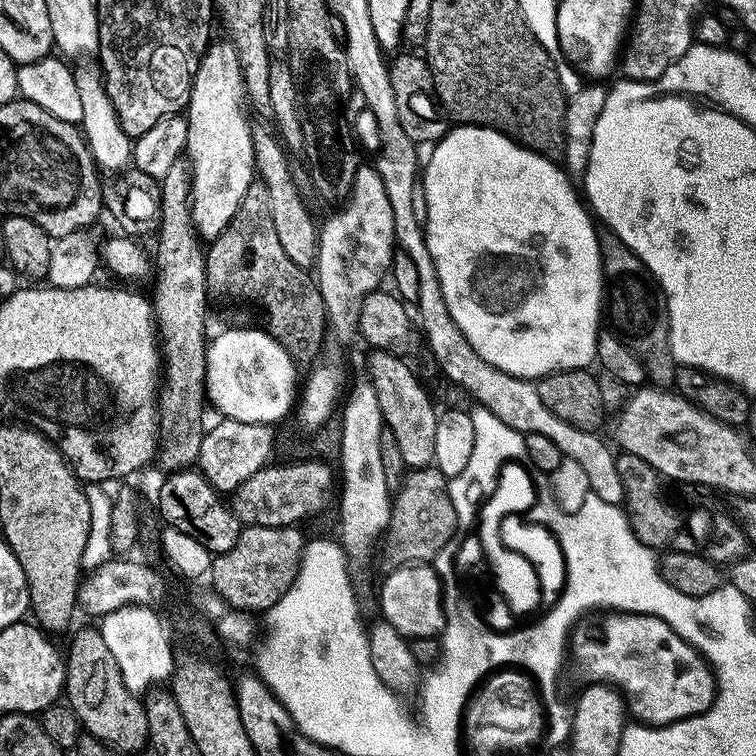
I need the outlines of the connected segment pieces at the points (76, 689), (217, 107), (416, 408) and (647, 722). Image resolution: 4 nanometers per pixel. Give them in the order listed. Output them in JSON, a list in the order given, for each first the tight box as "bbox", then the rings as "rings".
[{"bbox":[66,629,150,753],"rings":[[[99,629],[82,631],[75,638],[71,650],[68,650],[66,659],[66,702],[78,715],[85,733],[115,751],[143,753],[148,747],[150,734],[147,707],[124,683],[118,662],[115,661],[114,654],[110,653]]]},{"bbox":[186,42,258,242],"rings":[[[223,42],[224,44],[213,43],[209,47],[208,52],[204,55],[204,61],[202,66],[198,70],[198,78],[194,82],[194,90],[192,91],[192,97],[188,103],[186,109],[186,119],[189,126],[189,138],[186,151],[187,159],[191,163],[192,170],[192,218],[193,226],[196,230],[196,234],[204,242],[213,242],[223,234],[223,231],[230,226],[230,222],[234,222],[234,214],[238,214],[238,210],[242,206],[242,202],[246,198],[246,194],[250,190],[252,184],[257,183],[258,173],[256,171],[256,155],[254,154],[254,138],[252,137],[254,131],[254,125],[248,121],[248,112],[244,109],[244,102],[246,106],[246,87],[244,84],[244,71],[240,65],[240,59],[238,58],[238,50],[230,42]]]},{"bbox":[367,351,441,469],"rings":[[[373,351],[368,360],[367,379],[378,394],[378,406],[382,406],[384,427],[390,433],[390,440],[400,451],[400,460],[405,469],[431,468],[435,465],[434,445],[438,439],[438,422],[441,413],[436,412],[432,398],[424,389],[409,361],[390,352]]]},{"bbox":[570,614,716,728],"rings":[[[608,614],[601,624],[589,628],[577,627],[570,640],[570,652],[576,655],[576,664],[593,684],[610,684],[619,688],[628,702],[628,711],[633,721],[644,726],[664,728],[667,724],[677,724],[692,716],[709,712],[716,701],[716,674],[708,666],[708,661],[690,647],[665,620],[653,616],[633,616],[631,614]]]}]

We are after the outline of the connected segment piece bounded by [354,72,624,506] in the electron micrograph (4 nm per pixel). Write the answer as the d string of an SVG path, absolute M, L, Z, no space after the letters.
M355 72L354 84L364 95L364 100L368 103L368 108L372 111L372 116L376 119L376 124L381 128L380 132L380 161L375 161L375 168L382 178L382 182L386 186L386 192L390 197L390 206L394 206L394 230L396 231L396 243L399 251L405 252L411 261L418 268L419 281L421 283L421 298L418 303L420 310L420 318L418 314L418 324L422 329L423 339L428 340L428 348L432 351L432 356L436 359L436 364L440 367L441 372L450 383L461 388L468 395L473 396L479 404L479 407L485 408L496 418L500 418L514 431L521 433L523 437L534 434L540 434L545 438L550 438L555 446L561 450L565 460L573 460L578 462L578 466L582 466L582 470L586 470L586 474L590 478L590 486L592 487L592 495L602 498L602 502L610 502L611 504L620 506L624 504L624 487L622 486L622 478L618 475L618 462L616 461L617 453L610 447L606 441L596 432L587 432L578 426L570 426L570 422L562 422L562 418L558 418L558 414L553 414L546 407L546 402L542 402L542 394L539 387L533 381L523 380L522 378L514 378L510 374L506 374L502 370L498 370L498 366L490 366L490 362L486 362L486 358L482 358L482 354L478 354L478 350L474 350L474 346L470 346L470 338L466 338L466 334L462 334L462 330L458 330L458 322L454 322L454 318L450 314L450 306L446 306L446 298L442 294L442 286L438 282L438 270L434 266L434 258L430 258L430 246L428 245L428 233L425 225L419 224L415 211L413 211L413 195L414 188L418 185L418 181L422 176L422 163L420 164L420 156L418 153L418 145L410 138L406 138L406 130L402 130L402 126L398 122L395 113L396 103L394 102L394 86L391 79L380 80L380 76L376 76L376 80L372 80L372 76L368 76L368 72Z

